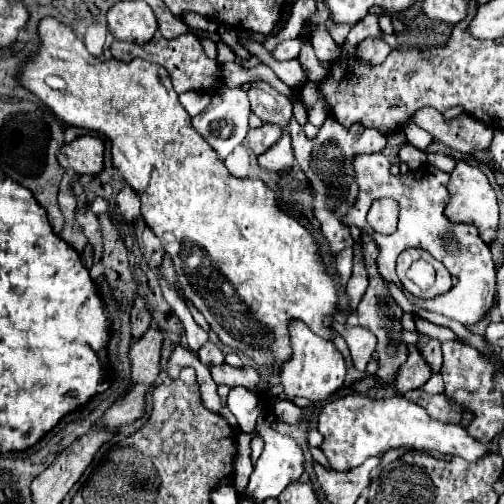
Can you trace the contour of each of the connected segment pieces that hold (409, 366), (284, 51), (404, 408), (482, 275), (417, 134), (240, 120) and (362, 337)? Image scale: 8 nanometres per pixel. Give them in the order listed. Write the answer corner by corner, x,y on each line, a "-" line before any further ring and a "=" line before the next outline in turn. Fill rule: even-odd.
407,345
408,349
408,362
396,372
394,378
394,390
402,396
408,390
420,388
428,378
430,378
430,368
426,366
426,362
422,362
420,352
416,350
416,346
=
300,38
288,40
288,42
280,42
276,46
276,50
274,50
274,58
276,60
292,60
292,58
296,58
300,54
300,44
302,44
=
348,394
348,396
342,396
342,398
336,398
332,400
330,404
326,404
322,410
320,410
320,416
318,416
318,432
324,436
324,442
320,444
320,450
324,452
324,456
328,458
330,466
334,470
350,470
350,468
356,468
360,466
366,458
370,456
380,456
384,454
386,450
396,450
396,448
416,448
416,450
436,450
436,452
442,452
442,454
452,454
452,456
460,456
468,462
474,462
478,460
482,454
486,452
498,452
498,444
490,442
488,446
486,444
480,444
476,442
472,436
468,436
468,432
462,428
462,426
456,426
456,424
444,424
444,422
438,422
438,420
432,420
426,410
422,410
422,406
414,404
414,402
408,402
406,398
400,398
400,396
394,396
394,398
384,398
384,400
374,400
374,398
368,398
368,396
358,396
358,394
=
370,154
370,156
356,156
352,160
354,166
354,176
358,184
358,198
342,218
344,226
358,226
360,230
366,230
366,212
370,210
370,204
376,198
394,198
400,204
400,220
398,220
398,230
390,236
380,236
372,234
372,240
378,244
378,272
384,280
388,282
400,282
394,268
396,268
396,258
408,250
408,248
424,248
430,254
434,254
436,260
442,260
444,266
452,276
456,276
456,284
438,298
432,300
420,300
408,294
408,300
424,310
444,314
448,318
458,320
464,326
474,326
480,320
486,318
486,314
494,306
494,296
496,296
496,268
492,262
490,246
480,238
478,230
474,226
464,224
464,222
450,222
448,216
444,214
446,204
450,200
448,192
448,180
450,174
424,164
418,170
410,170
408,174
390,174
390,162
384,154
=
412,120
408,121
404,132
406,140
408,140
410,144
414,144
420,152
426,152
426,150
428,150
428,146
434,142
432,134
430,134
430,132
426,132
426,130
422,130
=
240,88
226,90
224,96
214,94
204,112
192,118
198,134
224,160
236,146
240,146
248,132
250,102
=
336,322
336,330
346,340
348,348
350,348
350,356
352,356
354,366
360,372
366,372
366,366
372,360
372,354
376,352
376,336
370,334
362,326
348,326
348,324
338,326
338,322

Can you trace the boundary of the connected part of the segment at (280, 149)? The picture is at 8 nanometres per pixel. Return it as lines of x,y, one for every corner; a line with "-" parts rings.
284,132
276,146
270,146
268,152
260,154
258,156
258,162
262,168
268,168
268,170
274,170
274,172
280,172
284,168
290,168
292,166
292,144
290,144
290,136
288,132

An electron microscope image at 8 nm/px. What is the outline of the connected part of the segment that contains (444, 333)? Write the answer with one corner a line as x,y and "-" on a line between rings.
413,314
413,317
415,318
416,328
421,329
422,334
438,339
440,342
458,340
457,336
449,328
431,323
416,314

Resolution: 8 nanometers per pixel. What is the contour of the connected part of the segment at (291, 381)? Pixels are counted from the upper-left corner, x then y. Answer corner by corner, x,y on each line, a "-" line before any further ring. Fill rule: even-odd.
290,320
290,344
292,356
280,364
280,382
288,398
302,396
312,402
318,402
334,394
344,384
346,360
330,340
314,334
304,322

